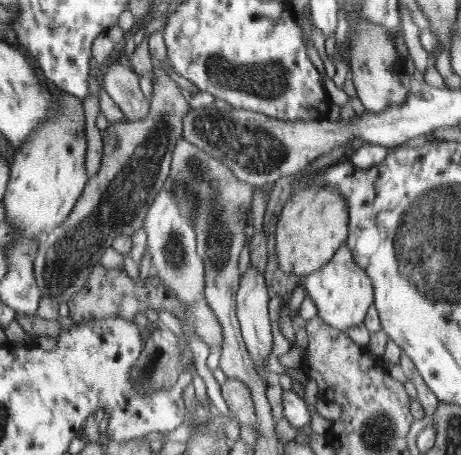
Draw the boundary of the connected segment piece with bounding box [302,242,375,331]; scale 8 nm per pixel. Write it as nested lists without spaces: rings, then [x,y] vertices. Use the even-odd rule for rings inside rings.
[[[346,242],[335,253],[335,257],[328,261],[328,264],[322,265],[320,269],[314,270],[310,275],[306,275],[302,282],[302,287],[317,308],[317,315],[341,331],[356,327],[366,316],[368,306],[375,300],[375,294],[372,294],[372,279],[368,277],[366,271],[356,263],[353,252],[349,250]]]

